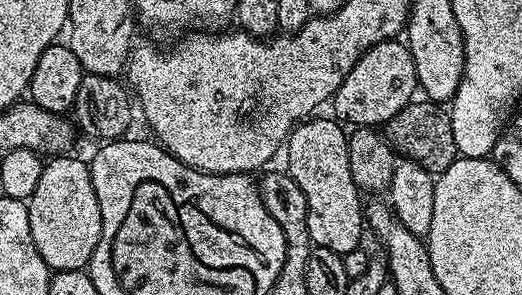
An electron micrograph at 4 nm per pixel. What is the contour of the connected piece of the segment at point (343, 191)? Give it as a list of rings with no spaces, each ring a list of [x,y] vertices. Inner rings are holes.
[[[307,118],[290,134],[284,148],[288,152],[287,173],[304,190],[308,202],[308,234],[313,247],[339,254],[356,250],[364,232],[364,203],[356,182],[352,182],[352,166],[348,166],[348,132],[337,119]]]

